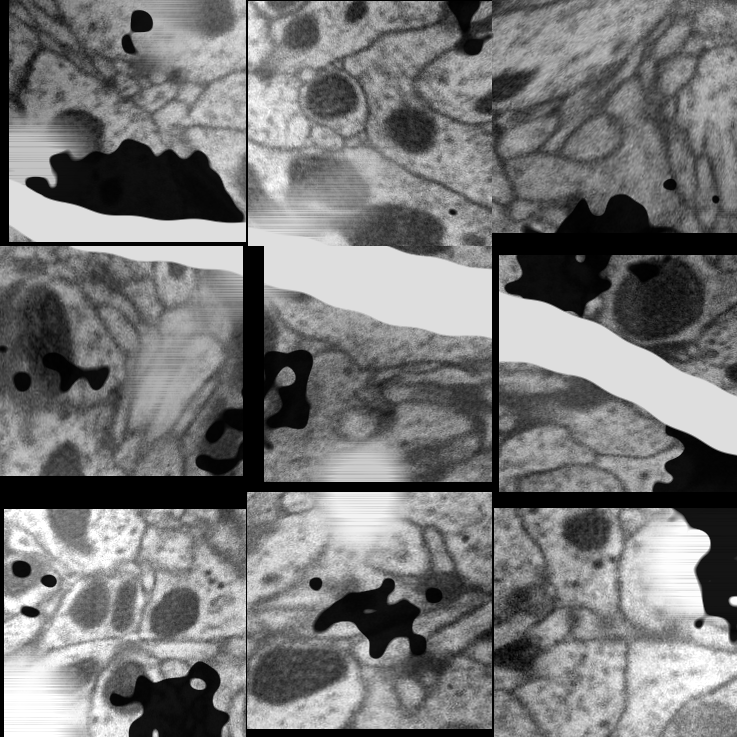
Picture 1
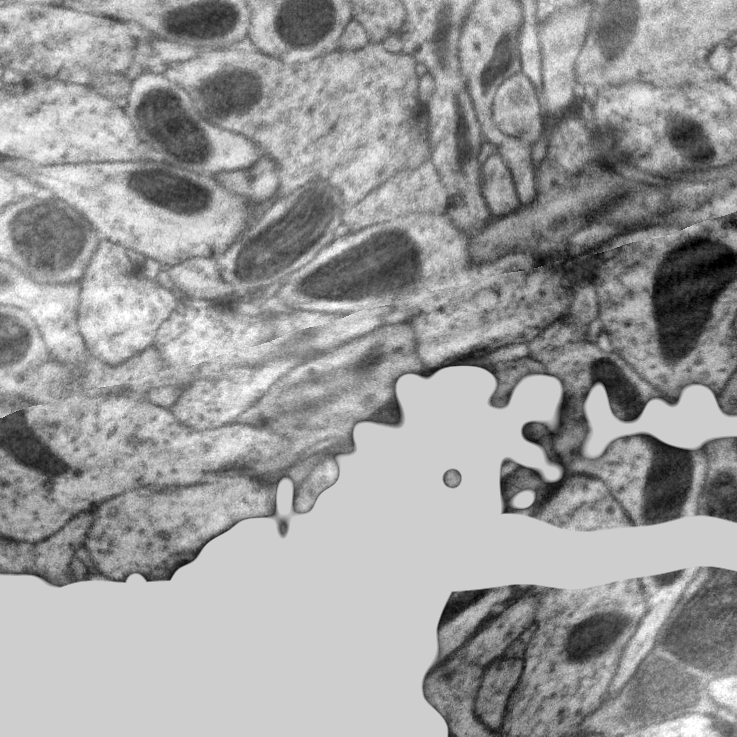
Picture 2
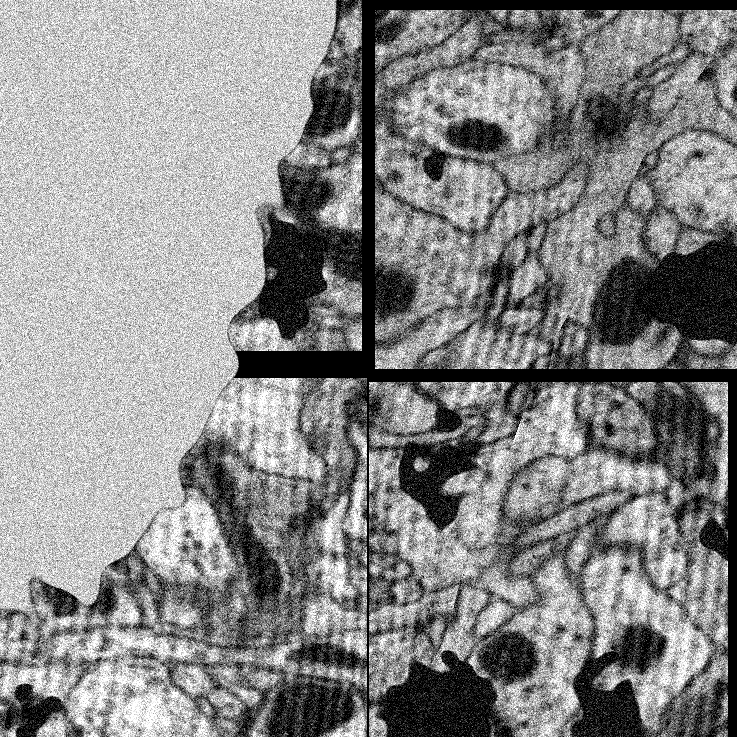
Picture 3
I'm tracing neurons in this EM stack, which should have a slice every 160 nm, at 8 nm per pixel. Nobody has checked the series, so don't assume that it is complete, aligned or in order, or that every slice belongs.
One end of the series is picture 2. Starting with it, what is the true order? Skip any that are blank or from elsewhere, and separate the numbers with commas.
2, 3, 1

